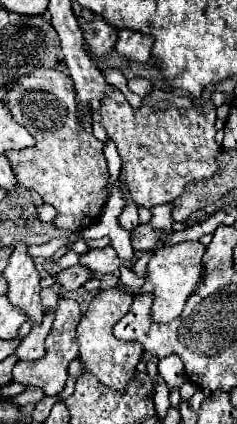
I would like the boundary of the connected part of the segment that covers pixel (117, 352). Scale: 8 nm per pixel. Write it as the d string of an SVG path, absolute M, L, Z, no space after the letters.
M103 289L99 291L99 295L93 297L89 309L81 317L81 323L77 325L77 343L79 343L79 357L83 361L83 367L93 371L99 383L119 391L123 391L131 383L135 367L143 355L143 347L139 347L139 343L119 341L111 331L113 325L127 315L131 303L133 303L133 295L129 295L127 291Z

